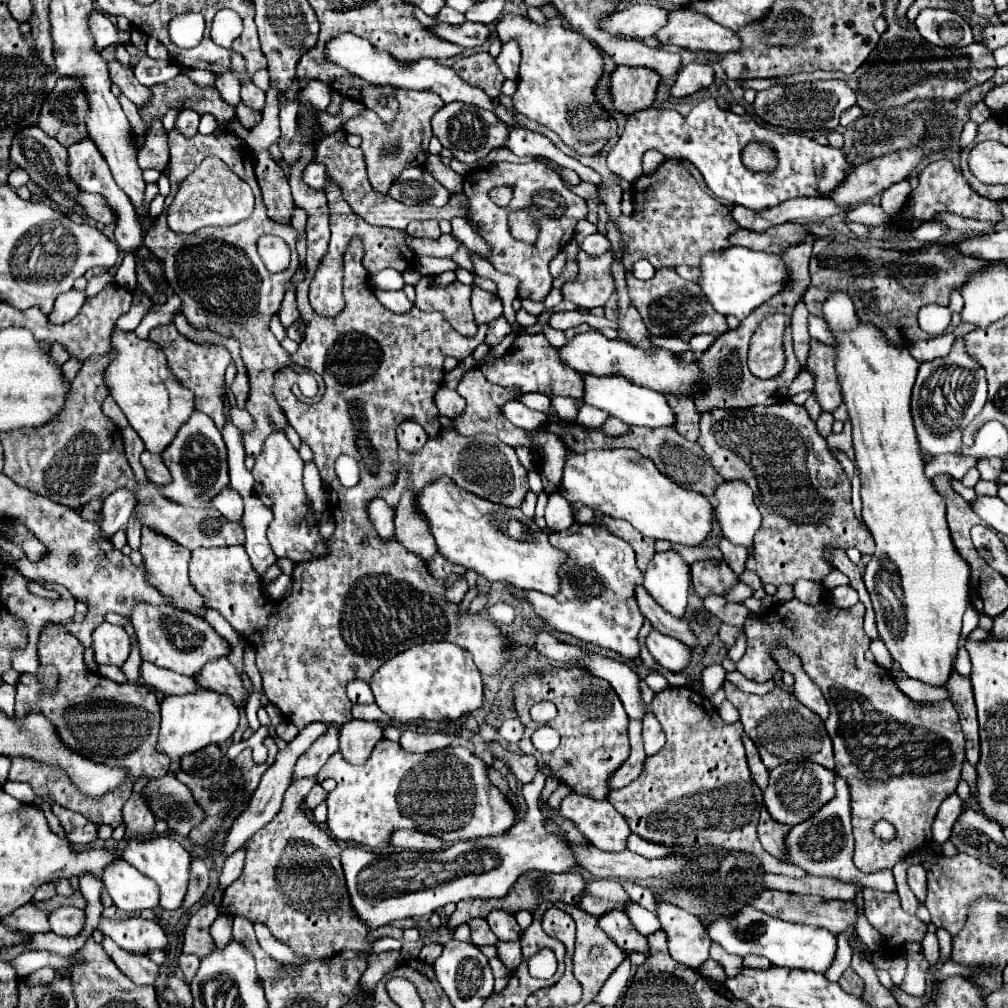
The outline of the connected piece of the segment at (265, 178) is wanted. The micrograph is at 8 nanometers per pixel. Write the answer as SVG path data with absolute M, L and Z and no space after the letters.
M262 151L256 155L254 171L262 189L264 205L268 209L270 219L278 223L288 223L292 215L292 195L290 195L290 183L282 171L282 167L268 155L268 151Z

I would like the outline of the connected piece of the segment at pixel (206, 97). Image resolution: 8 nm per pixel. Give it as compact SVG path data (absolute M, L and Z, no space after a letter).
M184 73L166 83L154 85L152 93L152 101L140 111L146 127L152 119L162 119L168 109L194 109L198 115L210 113L222 125L230 125L236 117L236 107L226 103L216 87L200 87Z

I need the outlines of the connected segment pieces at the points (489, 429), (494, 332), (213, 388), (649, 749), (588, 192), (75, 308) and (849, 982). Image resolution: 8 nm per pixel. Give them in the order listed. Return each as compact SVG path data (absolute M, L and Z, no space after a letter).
M474 369L474 371L468 371L468 373L462 377L462 381L460 381L460 385L458 385L456 391L466 399L466 409L464 409L462 417L456 417L456 419L454 419L454 425L456 425L456 431L458 431L458 433L462 433L462 435L490 433L490 435L496 435L498 439L502 439L502 441L504 441L506 445L510 445L510 447L524 445L524 447L528 447L528 449L532 451L536 465L540 463L540 455L534 451L534 447L532 447L530 439L526 437L524 429L514 427L508 419L504 419L504 417L498 413L498 407L500 407L502 403L506 403L506 401L510 401L510 399L518 399L520 391L518 391L516 387L500 387L500 385L492 385L492 383L486 381L486 377L482 375L480 369Z
M502 317L496 319L494 323L488 325L488 335L486 335L486 343L488 345L498 345L502 341L502 337L506 337L512 331L512 325Z
M174 325L152 329L148 339L162 347L162 351L166 353L166 359L168 359L168 367L170 367L172 375L182 383L182 387L194 391L194 407L198 411L210 415L212 421L216 423L216 427L222 431L222 427L226 425L226 409L220 399L220 385L224 383L224 371L232 361L230 353L224 347L216 347L216 345L214 347L196 345L196 343L188 341L186 337L182 337Z
M646 713L643 719L642 736L644 750L648 755L658 753L664 747L664 733L658 719L651 713Z
M562 179L562 183L570 189L570 191L574 191L576 195L580 195L580 197L584 197L584 199L588 199L588 197L594 197L596 201L600 201L600 197L598 197L598 191L596 191L596 185L594 183L580 183L578 187L576 185L570 185L566 179Z
M70 289L68 293L62 293L58 295L56 299L56 305L54 305L54 311L48 315L50 323L66 323L70 319L74 319L78 315L78 311L82 309L84 305L84 291L76 291L76 289Z
M846 969L842 973L842 977L838 979L838 985L846 991L846 993L852 993L852 995L864 995L864 981L860 981L860 977L852 971L852 969Z

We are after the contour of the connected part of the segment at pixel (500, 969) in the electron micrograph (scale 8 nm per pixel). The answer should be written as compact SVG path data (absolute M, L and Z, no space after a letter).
M490 959L490 967L492 967L492 973L494 973L494 979L496 979L496 989L494 991L502 991L508 983L508 969L502 965L500 959Z

